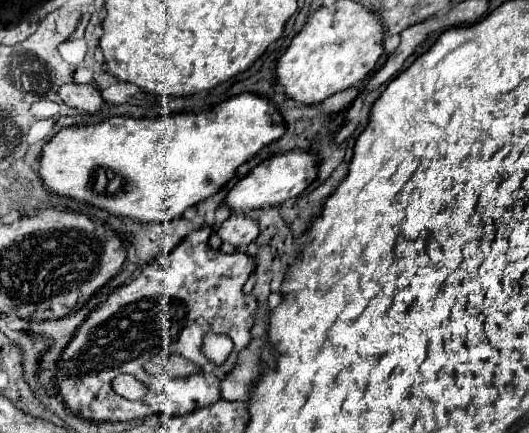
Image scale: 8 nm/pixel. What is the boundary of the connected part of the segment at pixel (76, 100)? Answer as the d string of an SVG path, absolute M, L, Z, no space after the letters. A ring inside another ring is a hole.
M64 84L58 90L58 96L72 108L78 108L82 112L98 112L100 106L104 104L100 90L96 90L90 84Z

